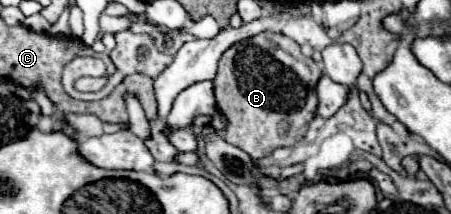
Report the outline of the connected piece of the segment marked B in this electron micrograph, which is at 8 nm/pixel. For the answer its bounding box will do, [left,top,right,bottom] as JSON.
[216,33,322,161]

